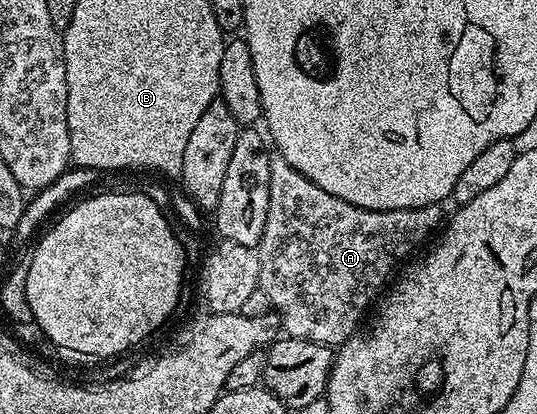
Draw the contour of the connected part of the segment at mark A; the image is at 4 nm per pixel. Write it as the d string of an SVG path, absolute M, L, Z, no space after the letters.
M279 154L273 155L270 162L270 214L266 214L266 230L262 230L262 238L258 245L261 260L259 291L266 294L269 305L274 309L276 315L280 317L281 329L294 340L305 340L306 342L327 344L329 346L343 345L344 341L350 339L357 329L361 327L360 319L363 318L364 311L371 306L372 299L376 295L379 297L385 285L393 279L392 271L395 270L396 263L399 260L406 259L419 244L425 243L424 245L427 245L433 239L432 231L436 227L436 231L441 227L442 221L446 216L446 212L443 212L442 209L443 207L440 204L427 204L421 208L371 212L365 208L354 206L342 198L334 198L334 194L326 194L326 190L322 190L322 186L314 186L314 182L310 182L310 178L298 174L298 170L294 170L294 166L290 166L290 162L286 162L286 158L282 158Z

